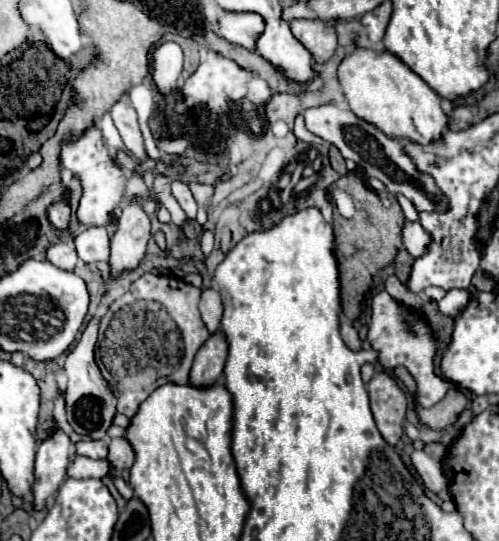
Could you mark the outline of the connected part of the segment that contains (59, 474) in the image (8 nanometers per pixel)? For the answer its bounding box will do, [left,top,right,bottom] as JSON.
[34,429,74,511]

